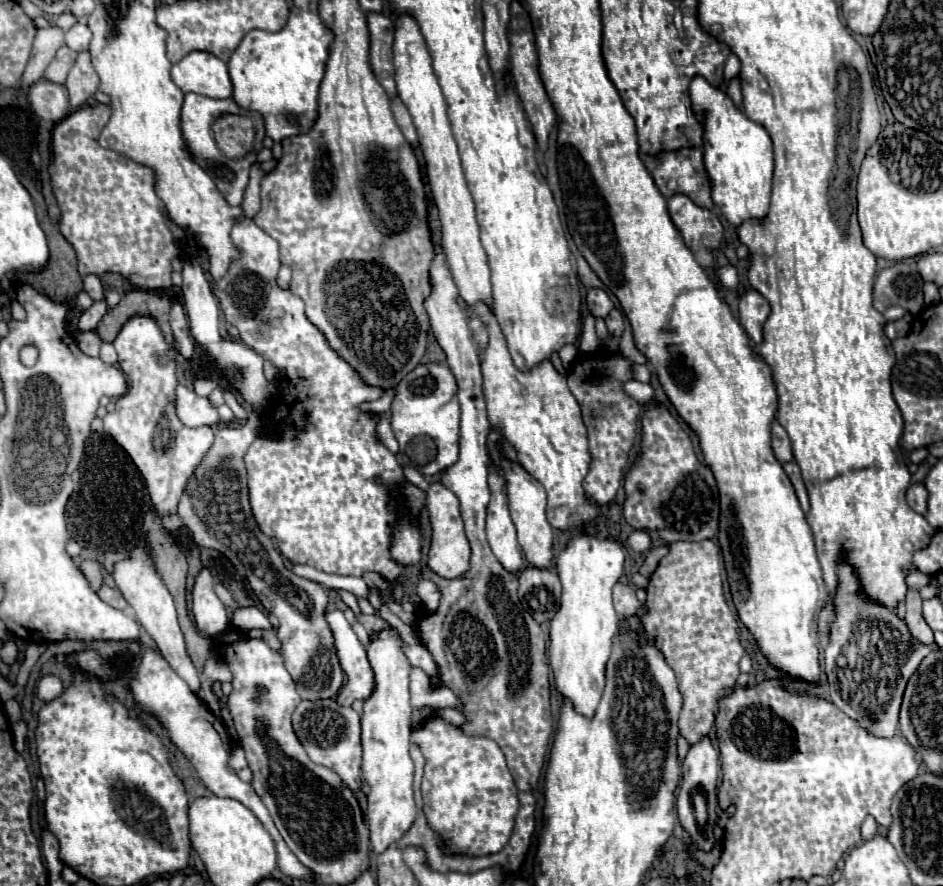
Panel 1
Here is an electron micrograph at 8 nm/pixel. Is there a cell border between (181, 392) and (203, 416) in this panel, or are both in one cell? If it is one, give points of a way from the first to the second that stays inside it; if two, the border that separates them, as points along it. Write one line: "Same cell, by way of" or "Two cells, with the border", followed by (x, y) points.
Same cell, by way of (199, 417)

